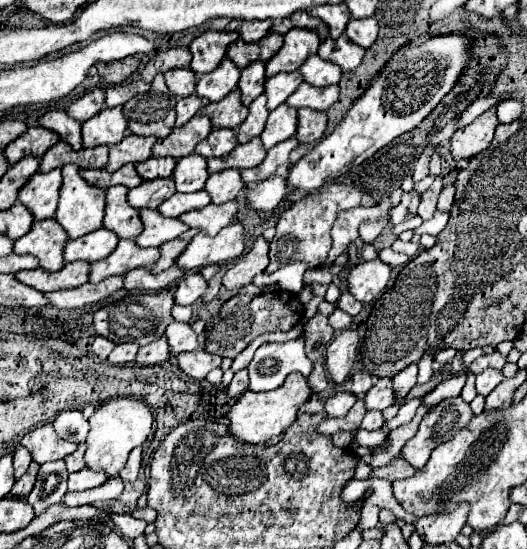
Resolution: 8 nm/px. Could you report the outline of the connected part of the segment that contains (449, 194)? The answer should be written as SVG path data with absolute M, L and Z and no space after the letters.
M444 186L440 198L438 198L438 210L444 210L444 212L450 212L452 204L454 204L454 192L456 188L454 186Z

